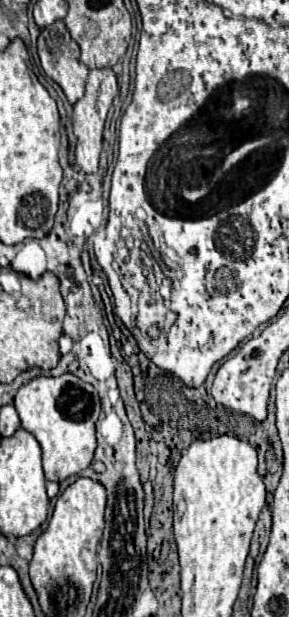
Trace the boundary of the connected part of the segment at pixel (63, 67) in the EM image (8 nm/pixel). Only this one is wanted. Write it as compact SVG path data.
M54 21L40 31L38 55L44 73L62 87L68 101L76 103L82 99L88 67L80 63L80 47L70 37L64 21Z

